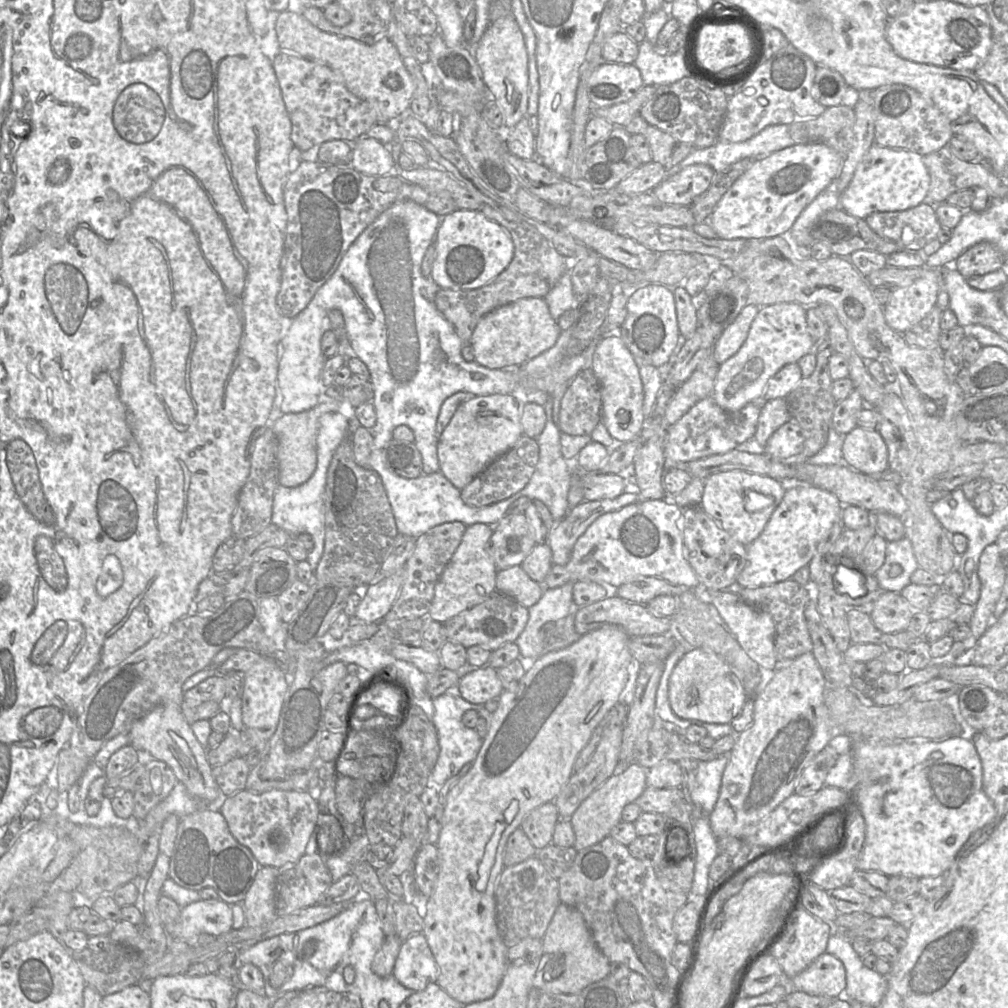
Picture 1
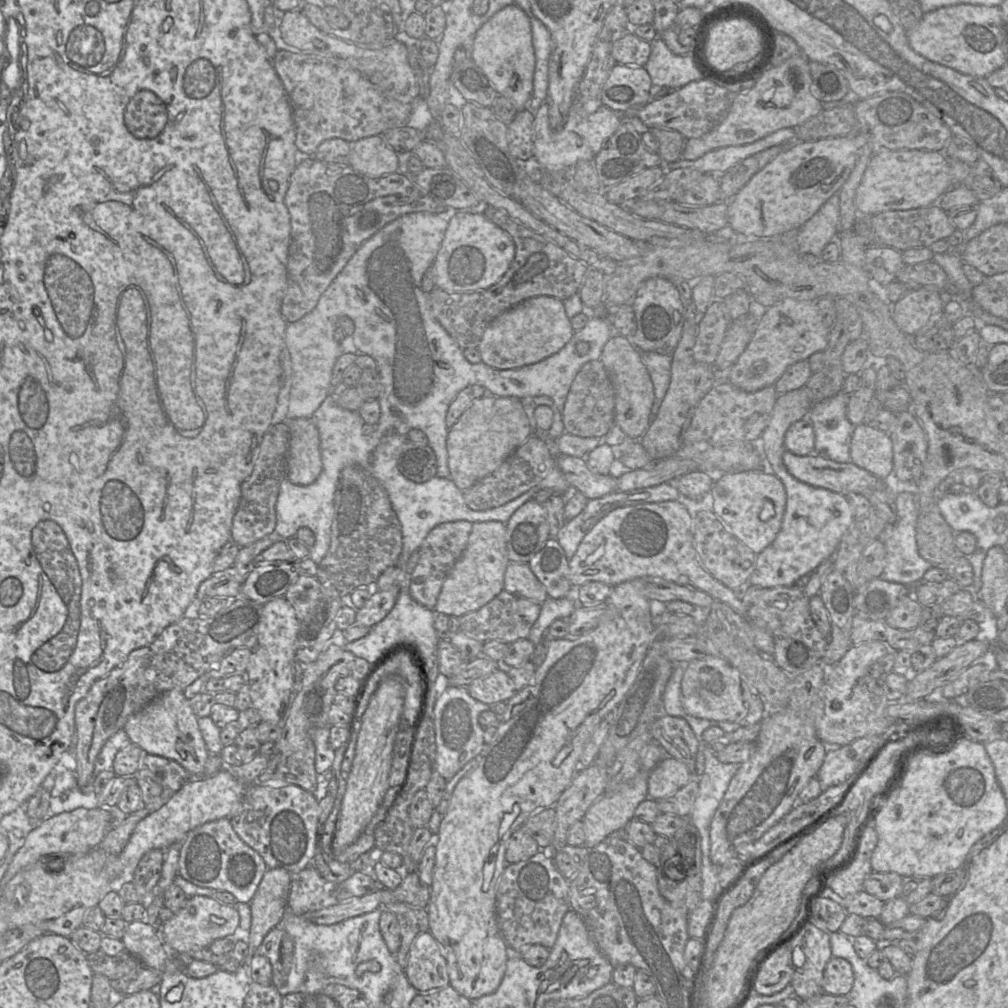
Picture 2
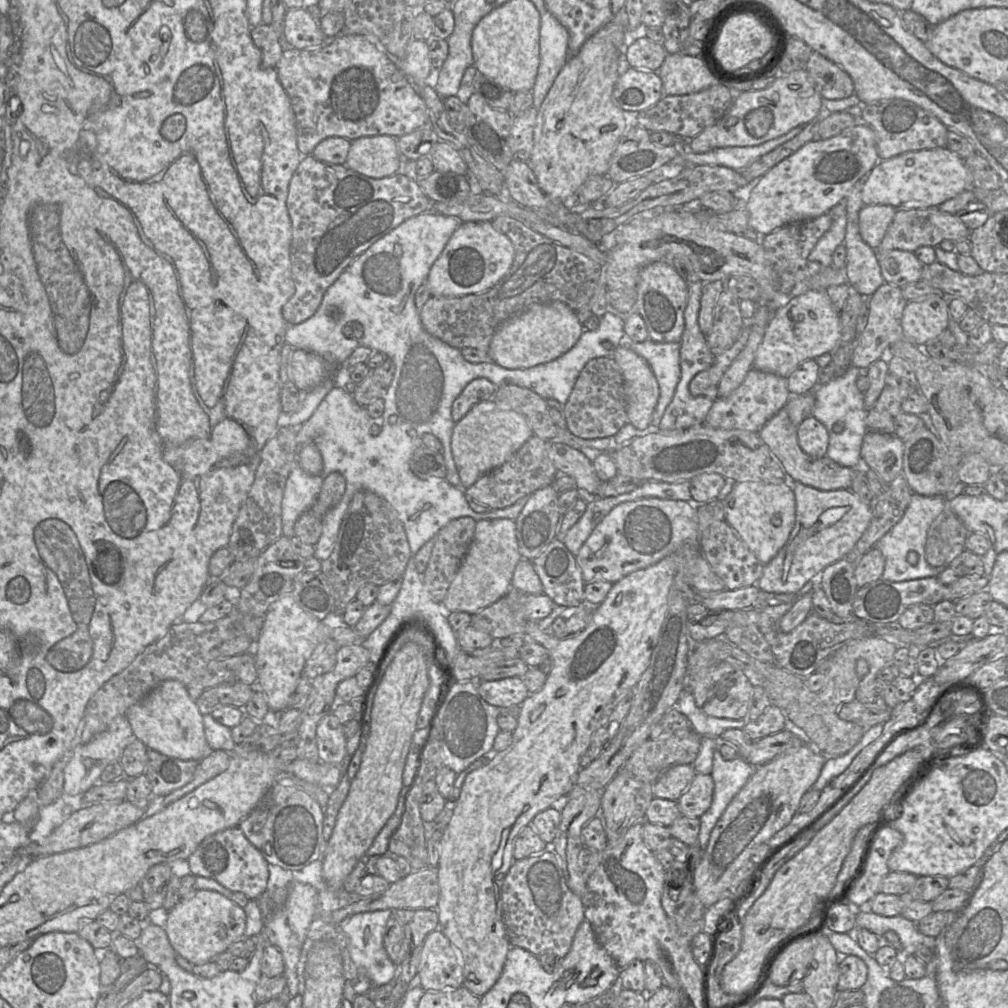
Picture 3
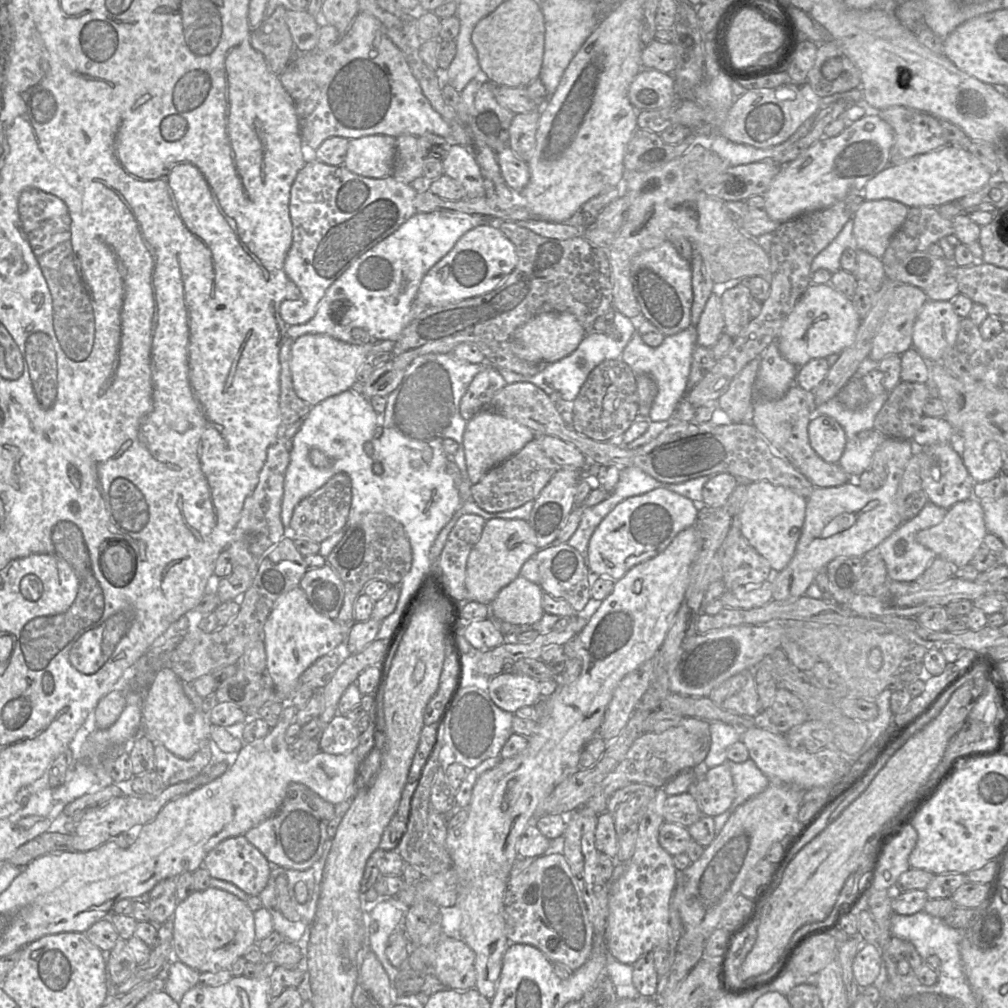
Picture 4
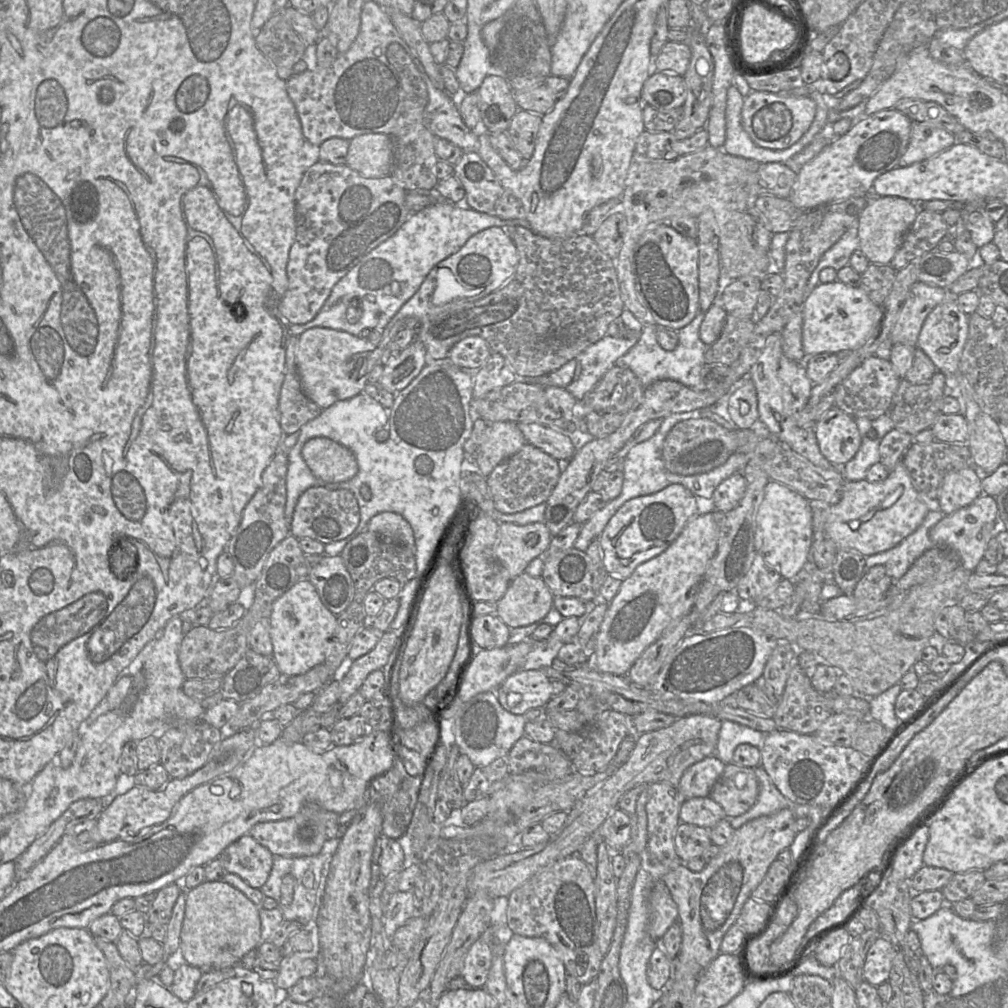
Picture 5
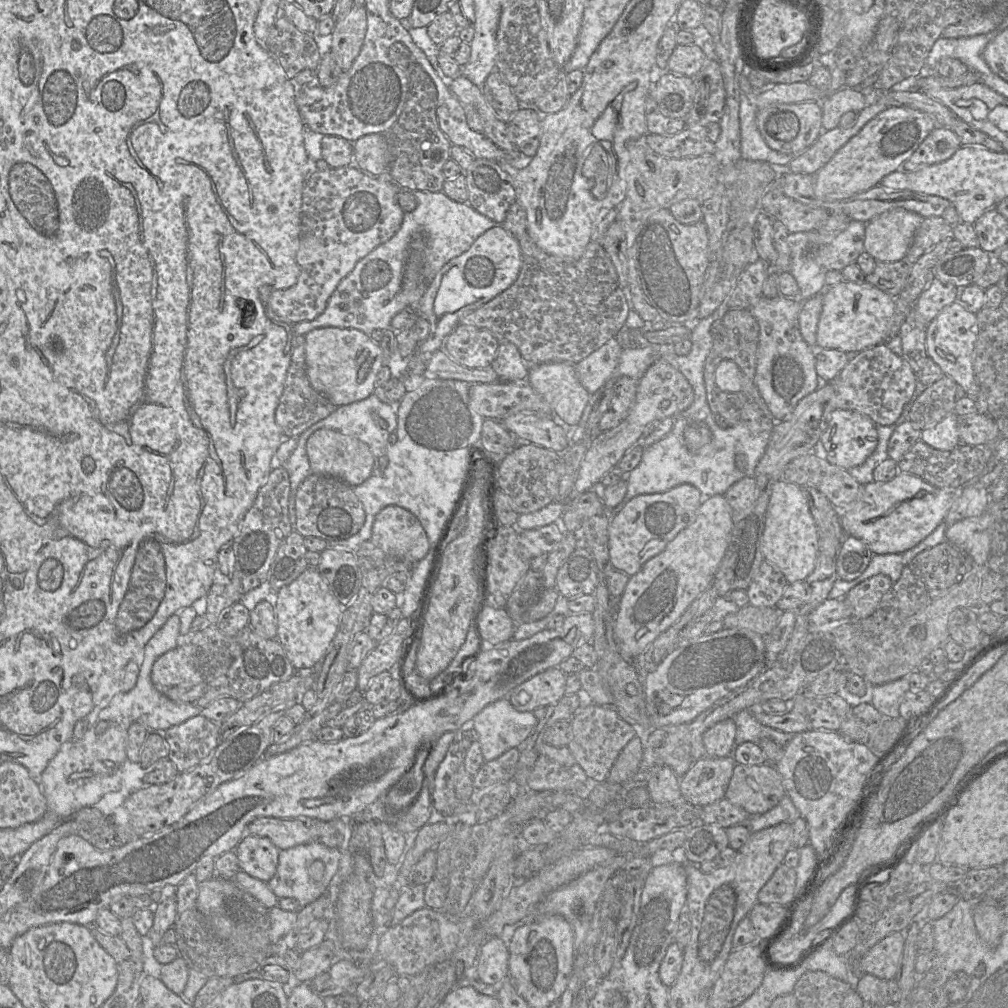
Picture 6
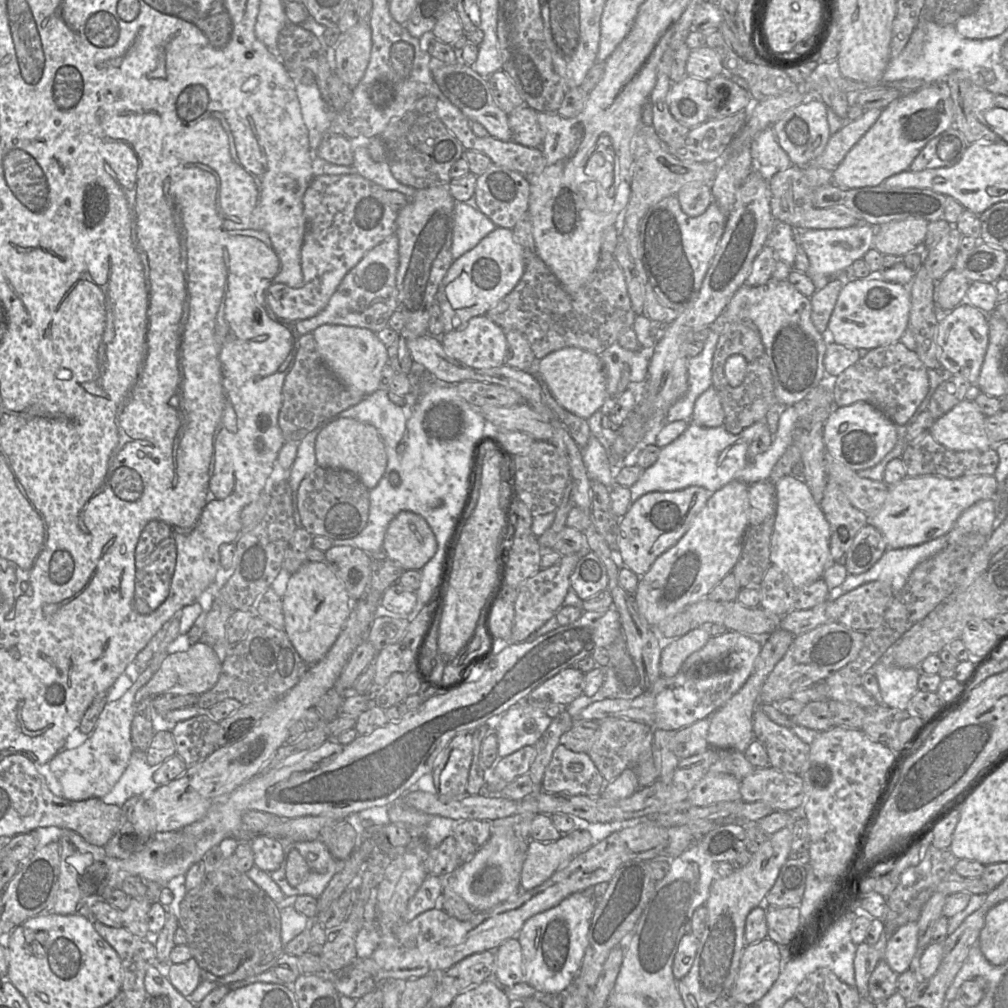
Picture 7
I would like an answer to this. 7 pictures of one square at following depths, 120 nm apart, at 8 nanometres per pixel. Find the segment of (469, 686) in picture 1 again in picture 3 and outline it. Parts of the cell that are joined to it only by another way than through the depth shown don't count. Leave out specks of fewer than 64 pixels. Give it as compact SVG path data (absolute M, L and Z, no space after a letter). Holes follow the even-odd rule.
M520 677L479 681L478 692L487 703L496 707L521 705L530 694Z

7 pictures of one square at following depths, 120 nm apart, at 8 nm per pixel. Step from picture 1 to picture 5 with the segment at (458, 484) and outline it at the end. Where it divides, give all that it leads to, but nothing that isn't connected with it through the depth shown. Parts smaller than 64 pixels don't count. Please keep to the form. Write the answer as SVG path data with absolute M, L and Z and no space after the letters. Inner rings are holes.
M489 423L476 457L482 475L487 477L498 464L517 453L526 443L517 423Z

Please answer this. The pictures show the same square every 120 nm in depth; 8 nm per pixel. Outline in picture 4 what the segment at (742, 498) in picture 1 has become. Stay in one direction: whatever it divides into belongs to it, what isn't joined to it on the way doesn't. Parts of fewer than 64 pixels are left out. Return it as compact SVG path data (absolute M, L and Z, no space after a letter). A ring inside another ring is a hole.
M768 481L747 484L740 512L740 531L747 542L764 557L774 572L783 570L792 559L805 520L806 499L796 492Z

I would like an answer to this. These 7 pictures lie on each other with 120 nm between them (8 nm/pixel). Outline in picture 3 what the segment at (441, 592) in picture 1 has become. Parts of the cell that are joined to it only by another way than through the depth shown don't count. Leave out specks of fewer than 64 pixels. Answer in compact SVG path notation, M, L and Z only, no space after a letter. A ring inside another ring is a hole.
M479 520L468 551L441 603L442 607L447 612L458 611L473 615L492 605L507 594L514 569L521 559L514 520Z

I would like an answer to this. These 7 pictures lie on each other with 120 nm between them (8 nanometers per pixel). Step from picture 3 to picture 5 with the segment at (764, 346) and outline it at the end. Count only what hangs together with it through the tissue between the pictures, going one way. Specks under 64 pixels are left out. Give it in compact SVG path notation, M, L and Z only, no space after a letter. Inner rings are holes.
M836 280L815 287L804 300L802 315L802 348L805 356L809 357L819 353L853 351L862 347L879 325L883 309L874 304L862 288Z

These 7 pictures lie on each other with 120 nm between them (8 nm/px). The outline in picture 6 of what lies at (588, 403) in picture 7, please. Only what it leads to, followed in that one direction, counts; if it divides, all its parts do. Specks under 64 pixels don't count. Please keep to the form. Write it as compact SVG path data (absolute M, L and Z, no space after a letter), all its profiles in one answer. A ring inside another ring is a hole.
M550 362L531 366L528 383L540 394L553 413L569 425L580 423L590 393L575 374L575 364Z

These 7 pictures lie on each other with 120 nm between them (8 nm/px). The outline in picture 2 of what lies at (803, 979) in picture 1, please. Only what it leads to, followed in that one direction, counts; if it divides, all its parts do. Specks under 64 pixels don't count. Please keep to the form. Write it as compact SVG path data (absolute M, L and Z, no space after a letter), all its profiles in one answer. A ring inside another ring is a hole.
M832 957L825 966L822 991L831 995L848 995L853 987L854 972L849 961Z

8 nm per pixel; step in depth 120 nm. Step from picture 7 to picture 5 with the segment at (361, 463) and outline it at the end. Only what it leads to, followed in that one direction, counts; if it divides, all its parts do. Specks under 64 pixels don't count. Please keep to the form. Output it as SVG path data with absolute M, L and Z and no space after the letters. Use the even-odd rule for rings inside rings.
M326 437L309 439L302 448L302 456L313 475L326 483L346 482L358 473L354 454Z

